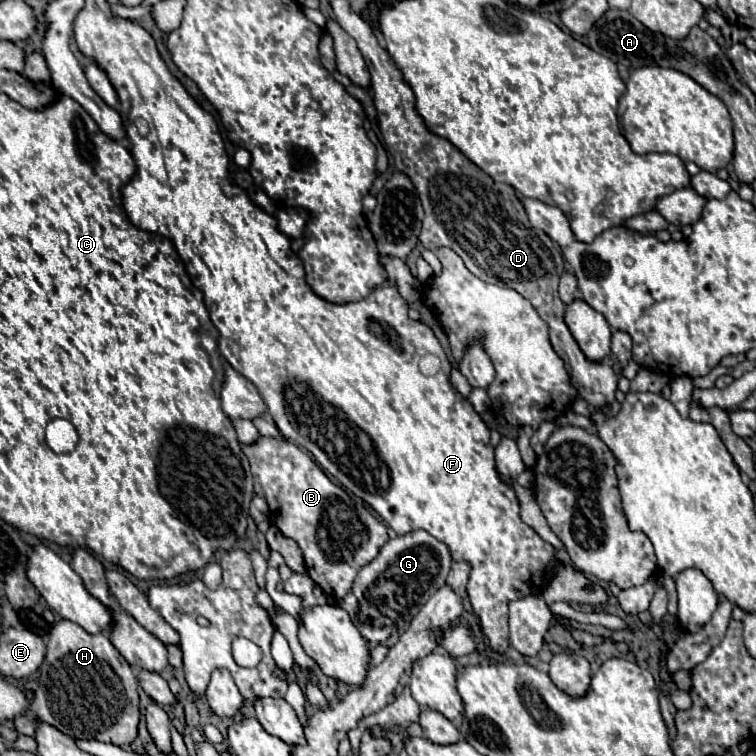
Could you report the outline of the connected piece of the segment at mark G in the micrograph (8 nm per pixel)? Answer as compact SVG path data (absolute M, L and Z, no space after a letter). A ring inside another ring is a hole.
M413 530L405 536L389 540L375 560L359 570L349 594L335 600L335 604L349 614L351 622L367 642L389 644L395 636L409 628L421 606L435 590L439 590L439 586L445 584L451 562L453 558L445 542L425 530Z

